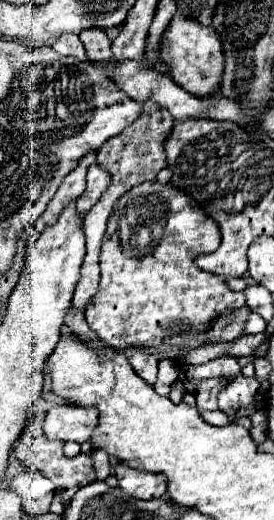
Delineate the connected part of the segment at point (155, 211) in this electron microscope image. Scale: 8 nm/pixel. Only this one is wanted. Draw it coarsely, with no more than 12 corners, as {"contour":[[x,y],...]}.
{"contour":[[176,187],[118,199],[86,323],[156,347],[246,303],[194,265],[218,225]]}

